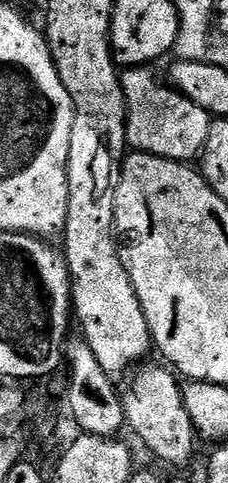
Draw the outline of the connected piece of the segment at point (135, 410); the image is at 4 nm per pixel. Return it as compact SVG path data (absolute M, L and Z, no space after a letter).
M140 363L122 381L123 418L126 427L132 428L143 439L144 446L153 455L160 456L171 464L187 464L195 452L197 433L189 418L189 410L185 410L183 389L176 373L170 367L162 363L151 363Z

